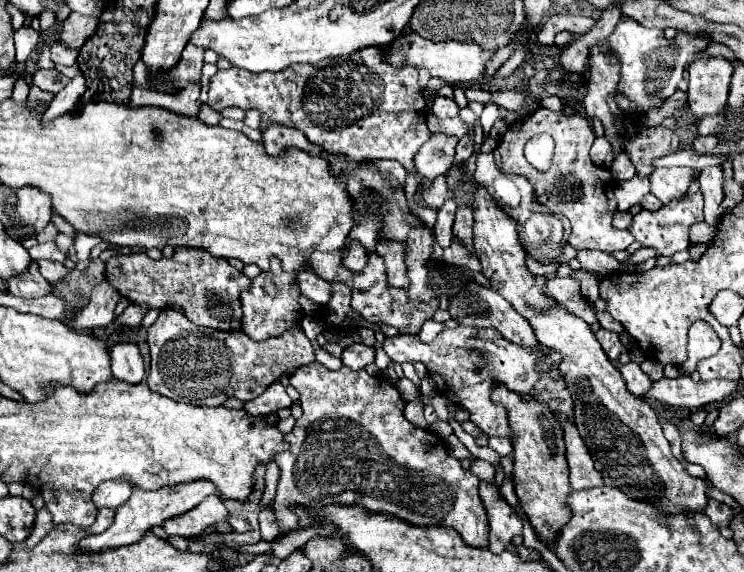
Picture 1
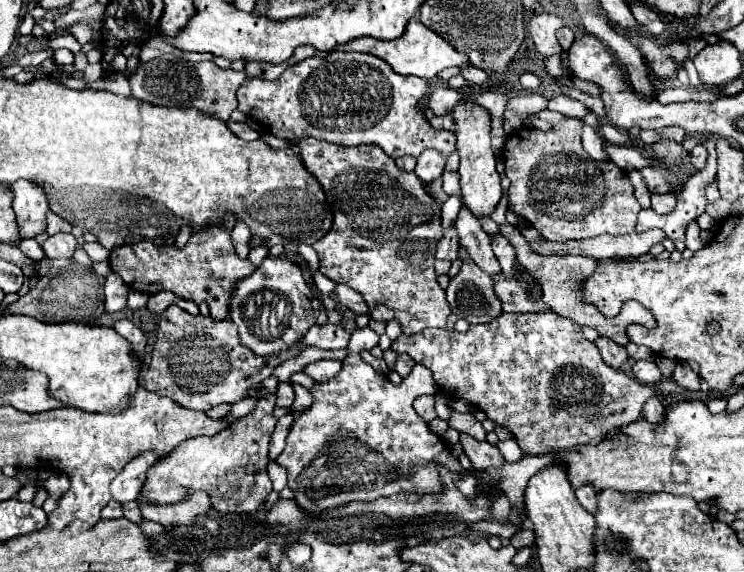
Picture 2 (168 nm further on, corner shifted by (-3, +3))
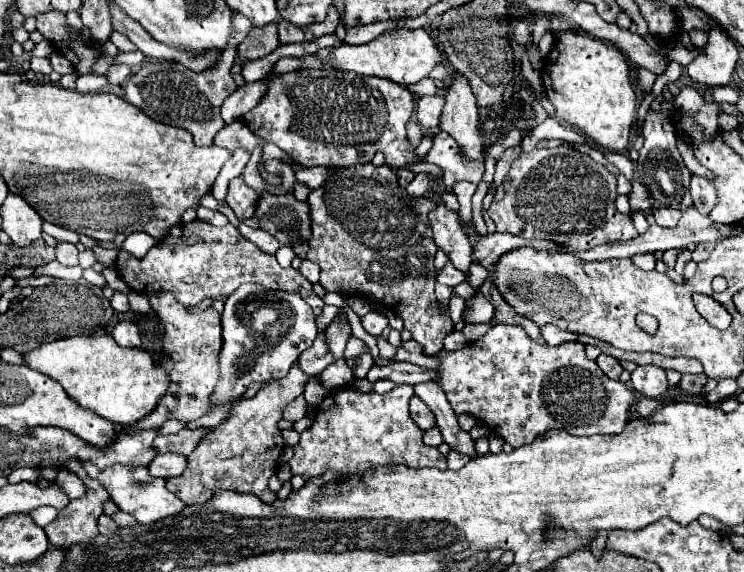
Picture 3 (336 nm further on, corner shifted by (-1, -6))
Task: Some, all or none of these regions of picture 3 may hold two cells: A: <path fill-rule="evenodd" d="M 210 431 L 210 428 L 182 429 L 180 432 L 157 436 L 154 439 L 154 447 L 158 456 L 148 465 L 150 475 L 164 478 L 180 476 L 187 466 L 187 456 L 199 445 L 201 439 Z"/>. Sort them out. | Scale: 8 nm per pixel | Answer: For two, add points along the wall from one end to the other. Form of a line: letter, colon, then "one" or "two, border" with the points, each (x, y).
A: two, border (158, 455), (171, 451), (186, 456)

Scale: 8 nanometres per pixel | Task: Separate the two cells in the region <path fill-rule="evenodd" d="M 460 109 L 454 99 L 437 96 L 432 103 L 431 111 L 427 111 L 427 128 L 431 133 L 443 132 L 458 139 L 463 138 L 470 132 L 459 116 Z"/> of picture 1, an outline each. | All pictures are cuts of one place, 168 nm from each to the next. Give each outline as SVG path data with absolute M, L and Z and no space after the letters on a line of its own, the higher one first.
M437 96L432 103L431 111L440 119L451 119L459 116L460 109L454 99Z
M427 111L427 128L434 132L443 132L456 136L456 138L463 138L466 133L470 133L468 126L460 116L451 119L440 119L435 116L432 111Z

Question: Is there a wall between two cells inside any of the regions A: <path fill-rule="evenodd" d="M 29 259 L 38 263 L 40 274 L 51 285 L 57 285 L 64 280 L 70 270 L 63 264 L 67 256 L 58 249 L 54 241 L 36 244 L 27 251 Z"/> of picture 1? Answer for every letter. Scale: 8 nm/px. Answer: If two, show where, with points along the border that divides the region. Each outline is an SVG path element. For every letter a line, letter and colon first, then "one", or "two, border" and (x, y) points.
A: two, border (38, 263), (41, 259), (56, 260), (62, 263)

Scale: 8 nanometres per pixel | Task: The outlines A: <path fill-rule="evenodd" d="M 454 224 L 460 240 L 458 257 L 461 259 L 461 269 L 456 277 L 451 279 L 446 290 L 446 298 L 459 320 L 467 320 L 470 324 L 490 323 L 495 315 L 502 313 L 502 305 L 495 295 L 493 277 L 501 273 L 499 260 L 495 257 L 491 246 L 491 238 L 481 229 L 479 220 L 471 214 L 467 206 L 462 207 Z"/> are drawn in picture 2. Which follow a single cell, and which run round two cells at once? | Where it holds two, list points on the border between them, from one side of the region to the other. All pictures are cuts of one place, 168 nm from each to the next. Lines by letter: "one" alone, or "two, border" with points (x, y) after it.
A: two, border (460, 244), (465, 247), (470, 258), (492, 277)

